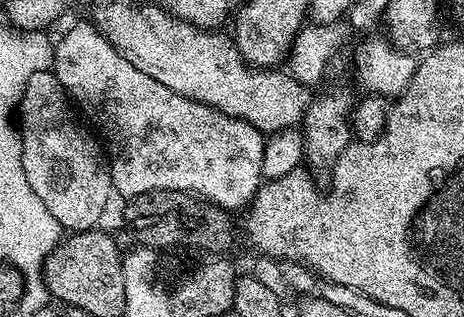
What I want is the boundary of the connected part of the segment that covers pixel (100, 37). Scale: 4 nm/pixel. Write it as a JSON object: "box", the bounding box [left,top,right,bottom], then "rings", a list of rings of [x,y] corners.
{"box":[50,24,265,212],"rings":[[[88,24],[88,26],[72,26],[61,36],[60,43],[58,41],[55,43],[50,69],[62,84],[62,88],[67,92],[69,99],[75,105],[76,102],[80,105],[81,111],[79,110],[79,113],[81,115],[84,113],[100,129],[101,135],[99,134],[99,137],[106,147],[106,161],[109,170],[112,171],[112,189],[117,195],[121,194],[121,199],[137,198],[139,194],[154,192],[155,190],[181,190],[187,194],[194,194],[197,198],[210,202],[213,206],[220,206],[223,210],[229,212],[243,211],[248,203],[252,201],[262,181],[260,169],[262,168],[265,135],[255,130],[250,124],[246,124],[237,118],[226,116],[222,112],[218,112],[214,108],[210,108],[196,100],[190,100],[186,96],[178,96],[178,92],[170,92],[170,88],[166,88],[166,84],[158,84],[158,80],[150,80],[150,76],[146,76],[146,72],[138,72],[138,68],[134,68],[134,64],[130,64],[130,60],[126,60],[126,56],[122,56],[117,52],[108,43],[104,34],[100,33],[92,24]]]}

